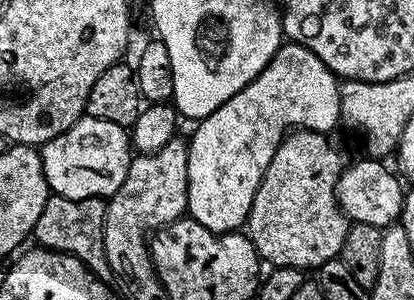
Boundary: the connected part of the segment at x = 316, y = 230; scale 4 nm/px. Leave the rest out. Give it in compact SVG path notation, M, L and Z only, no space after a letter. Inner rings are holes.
M321 130L290 131L275 150L275 158L271 158L259 182L259 190L255 190L253 208L247 221L247 235L258 257L274 269L316 270L341 255L343 238L347 238L351 221L337 204L337 183L347 167L347 159L324 134Z

